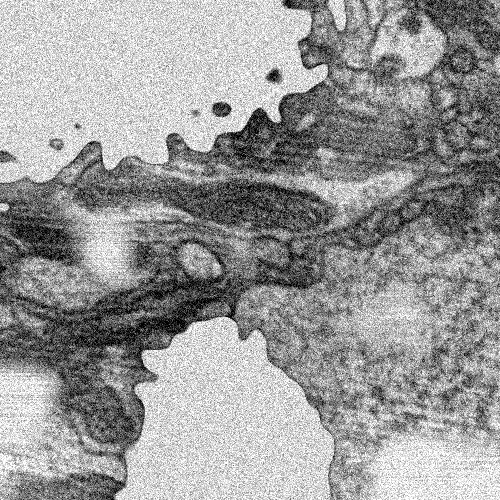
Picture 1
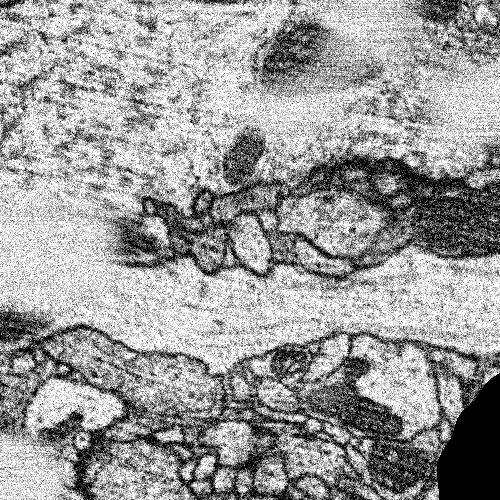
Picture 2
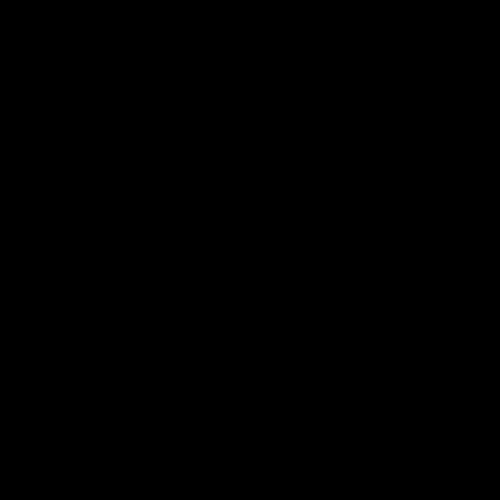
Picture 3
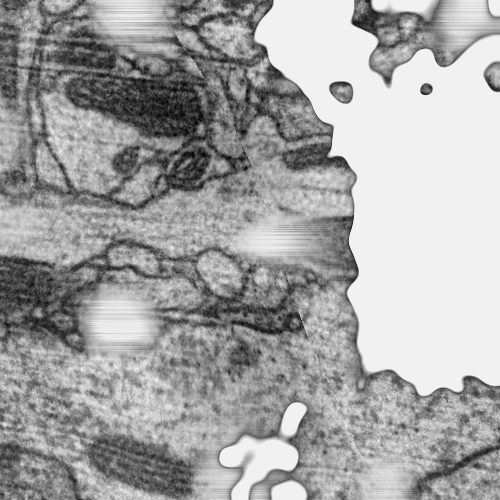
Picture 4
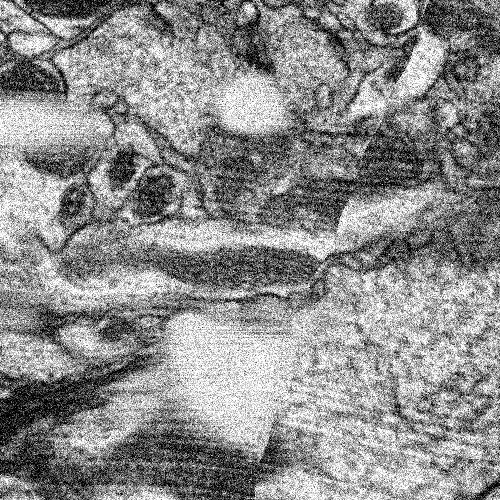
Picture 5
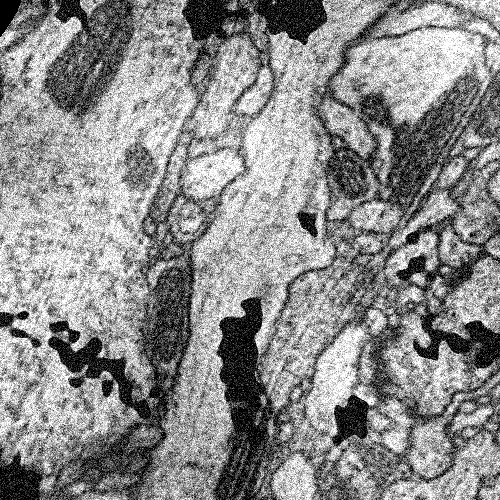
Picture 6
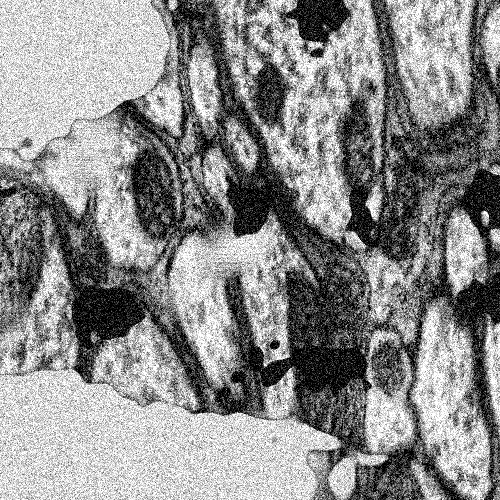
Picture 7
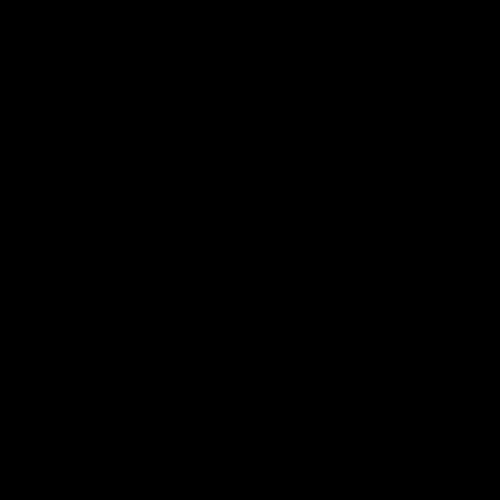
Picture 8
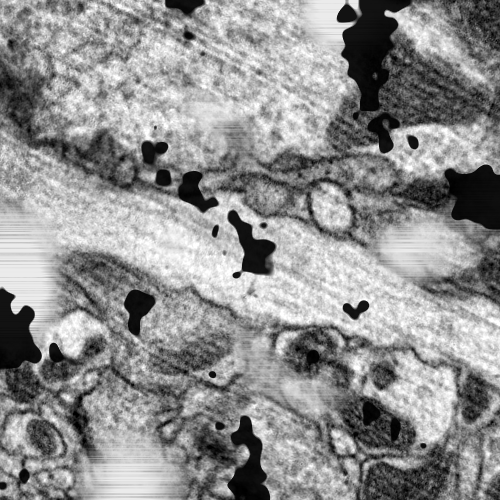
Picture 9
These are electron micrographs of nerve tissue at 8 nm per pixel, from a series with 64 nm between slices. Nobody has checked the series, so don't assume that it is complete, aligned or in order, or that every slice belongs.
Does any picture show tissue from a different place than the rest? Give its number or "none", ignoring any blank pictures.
7

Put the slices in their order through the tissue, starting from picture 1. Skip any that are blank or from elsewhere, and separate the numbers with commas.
1, 5, 9, 2, 6, 4

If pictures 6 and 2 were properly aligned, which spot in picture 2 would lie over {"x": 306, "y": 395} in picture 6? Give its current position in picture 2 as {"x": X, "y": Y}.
{"x": 71, "y": 380}

